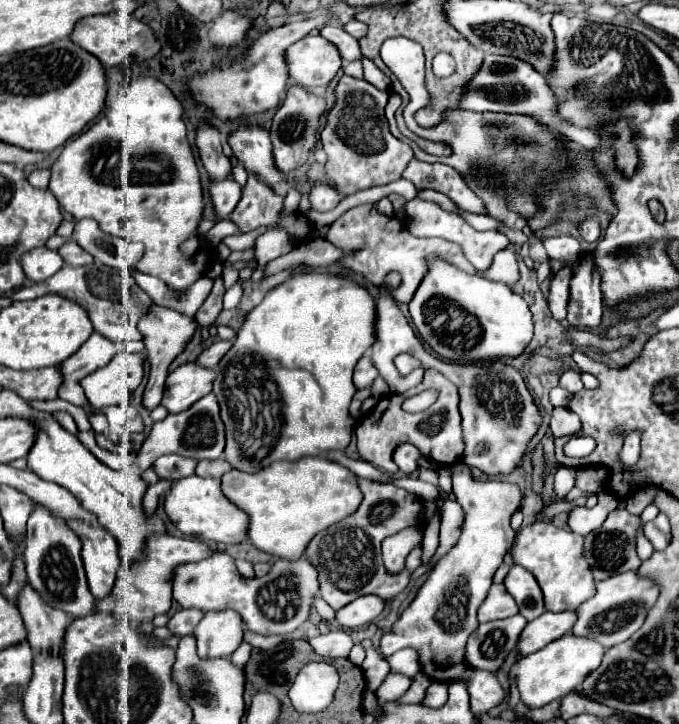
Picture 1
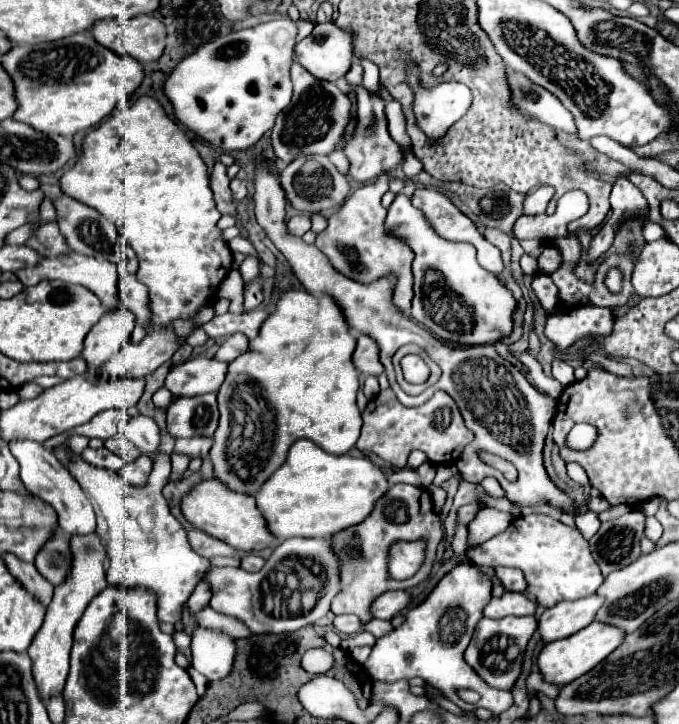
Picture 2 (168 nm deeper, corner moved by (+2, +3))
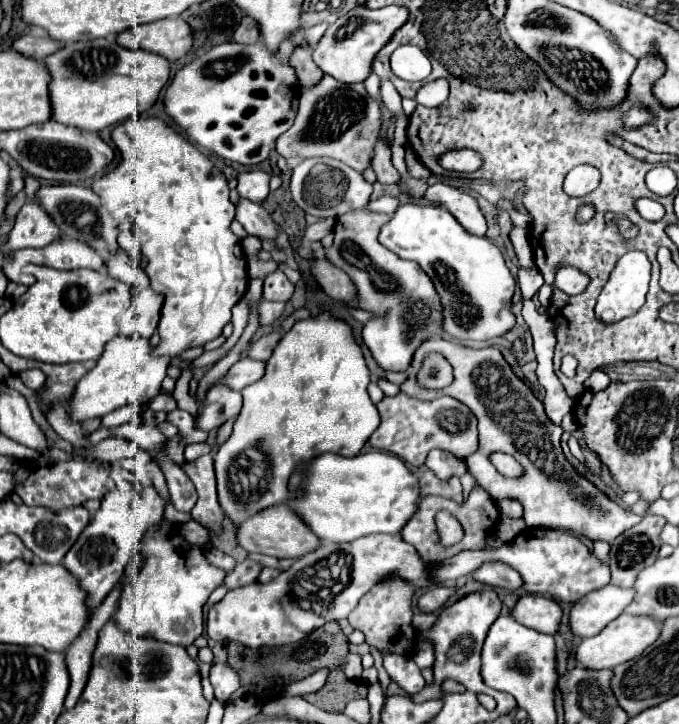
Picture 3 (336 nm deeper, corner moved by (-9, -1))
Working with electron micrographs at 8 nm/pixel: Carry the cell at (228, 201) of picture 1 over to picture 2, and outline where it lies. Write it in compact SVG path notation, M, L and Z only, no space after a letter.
M233 178L233 180L231 180L231 192L233 192L233 198L235 198L237 202L241 202L241 200L247 196L247 180Z

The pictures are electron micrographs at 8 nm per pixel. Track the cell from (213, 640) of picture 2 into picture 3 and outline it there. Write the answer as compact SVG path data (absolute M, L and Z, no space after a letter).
M214 664L210 670L210 682L214 686L214 696L220 702L230 702L230 696L238 690L238 674L228 664Z

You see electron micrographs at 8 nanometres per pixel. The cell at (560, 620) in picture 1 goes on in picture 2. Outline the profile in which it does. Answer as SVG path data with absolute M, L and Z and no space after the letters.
M589 596L573 602L559 602L547 608L537 624L537 632L543 642L567 638L593 622L593 614L601 608L601 596Z

